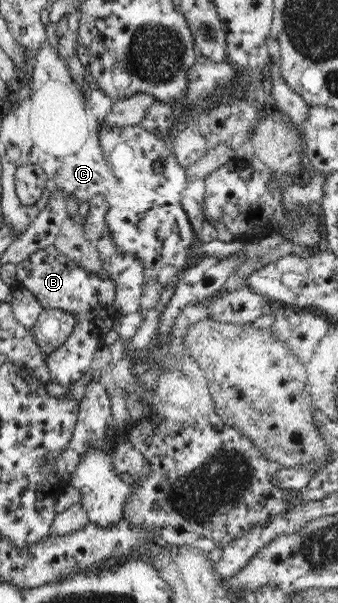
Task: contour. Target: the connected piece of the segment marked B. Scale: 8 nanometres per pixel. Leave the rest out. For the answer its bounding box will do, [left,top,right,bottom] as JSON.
[16,250,121,391]

